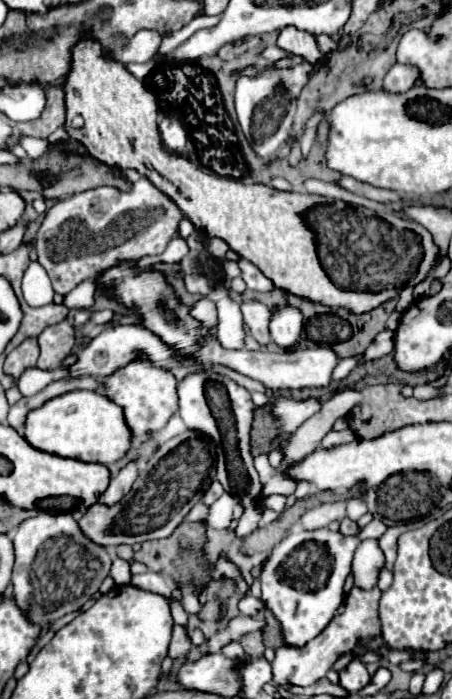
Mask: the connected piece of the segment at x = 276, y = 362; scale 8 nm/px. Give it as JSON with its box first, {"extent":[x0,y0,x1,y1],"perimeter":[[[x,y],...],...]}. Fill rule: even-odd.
{"extent":[197,339,341,389],"perimeter":[[[207,339],[203,349],[197,355],[199,363],[221,363],[227,365],[251,379],[261,381],[267,389],[301,389],[301,387],[327,387],[331,381],[331,373],[341,361],[331,347],[315,347],[315,349],[301,349],[301,351],[283,351],[283,353],[269,353],[269,351],[225,351],[219,347],[215,339]]]}

